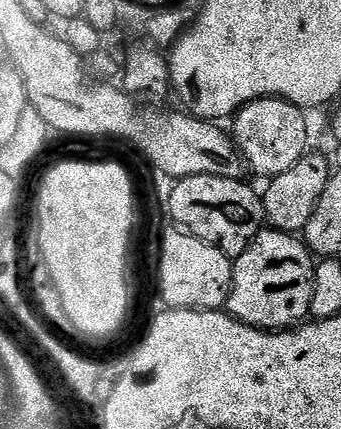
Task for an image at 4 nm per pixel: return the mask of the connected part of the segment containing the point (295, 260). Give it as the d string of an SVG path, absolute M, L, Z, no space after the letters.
M263 228L233 262L233 283L227 310L237 321L254 326L256 330L291 330L310 317L311 296L315 296L315 258L309 247L300 237L284 234L282 230Z

